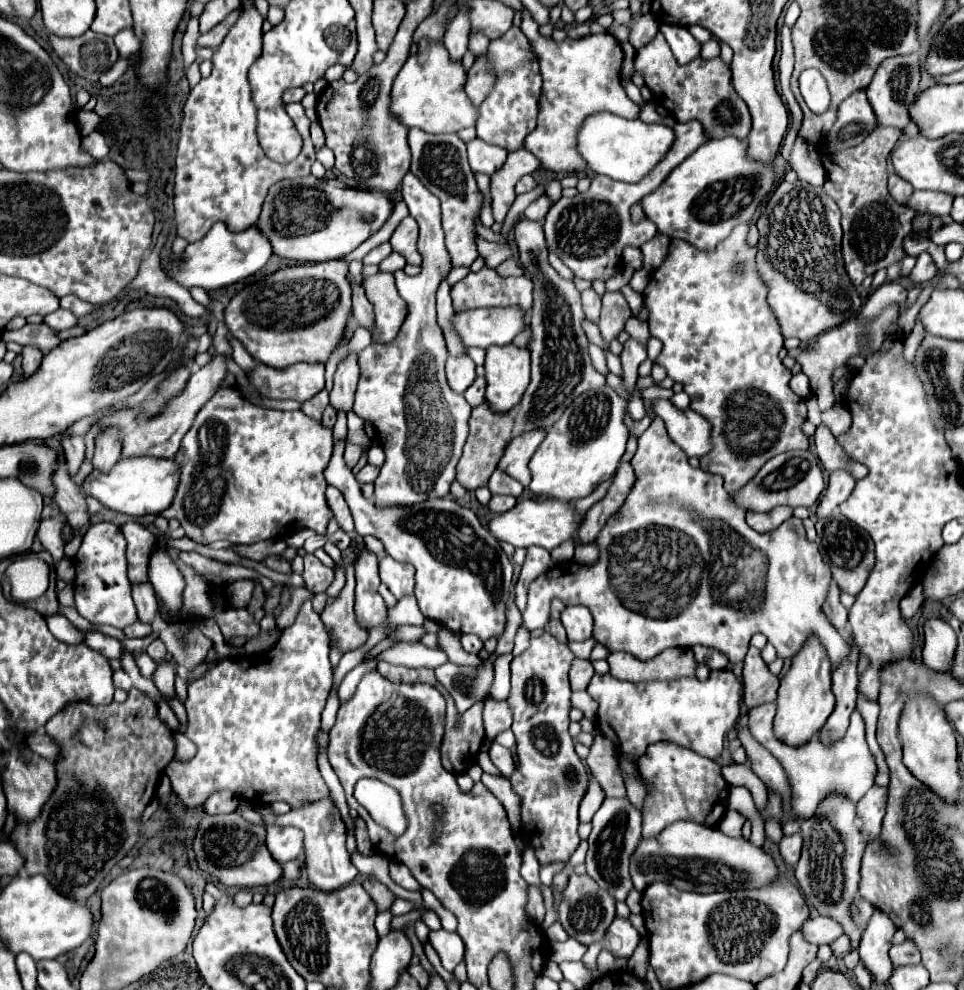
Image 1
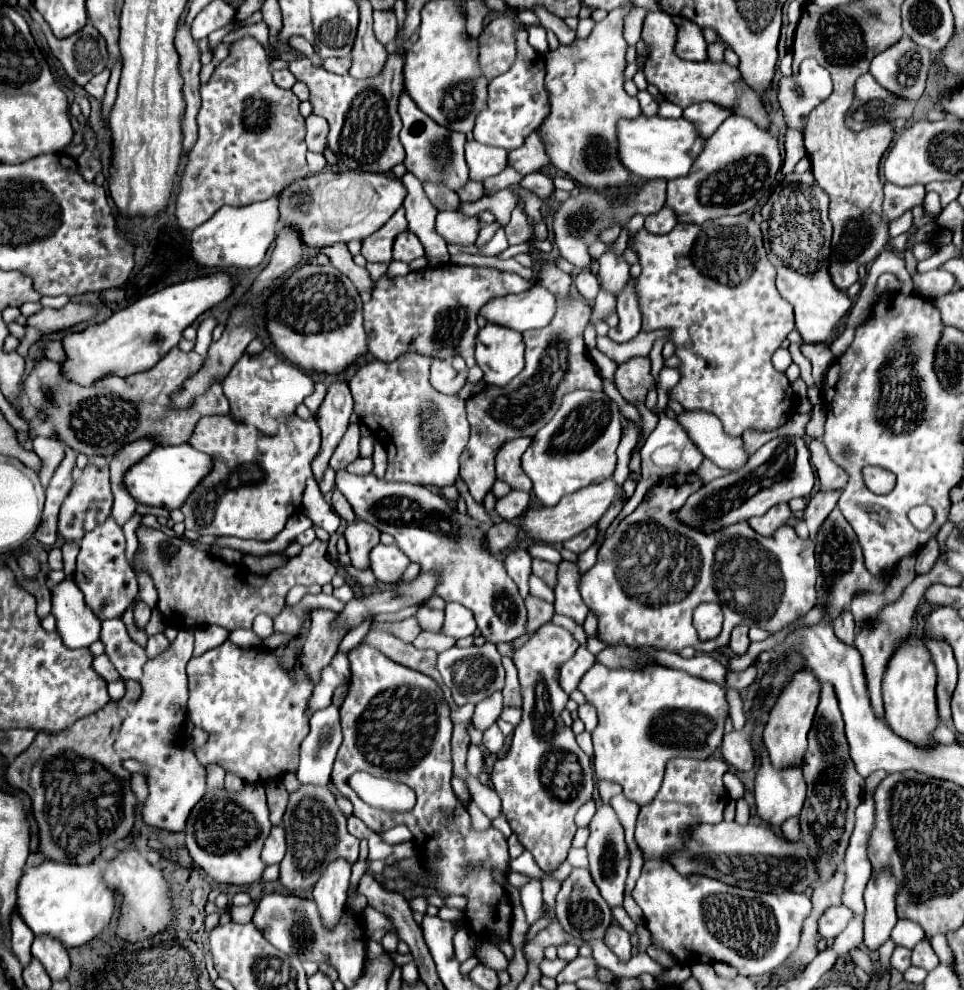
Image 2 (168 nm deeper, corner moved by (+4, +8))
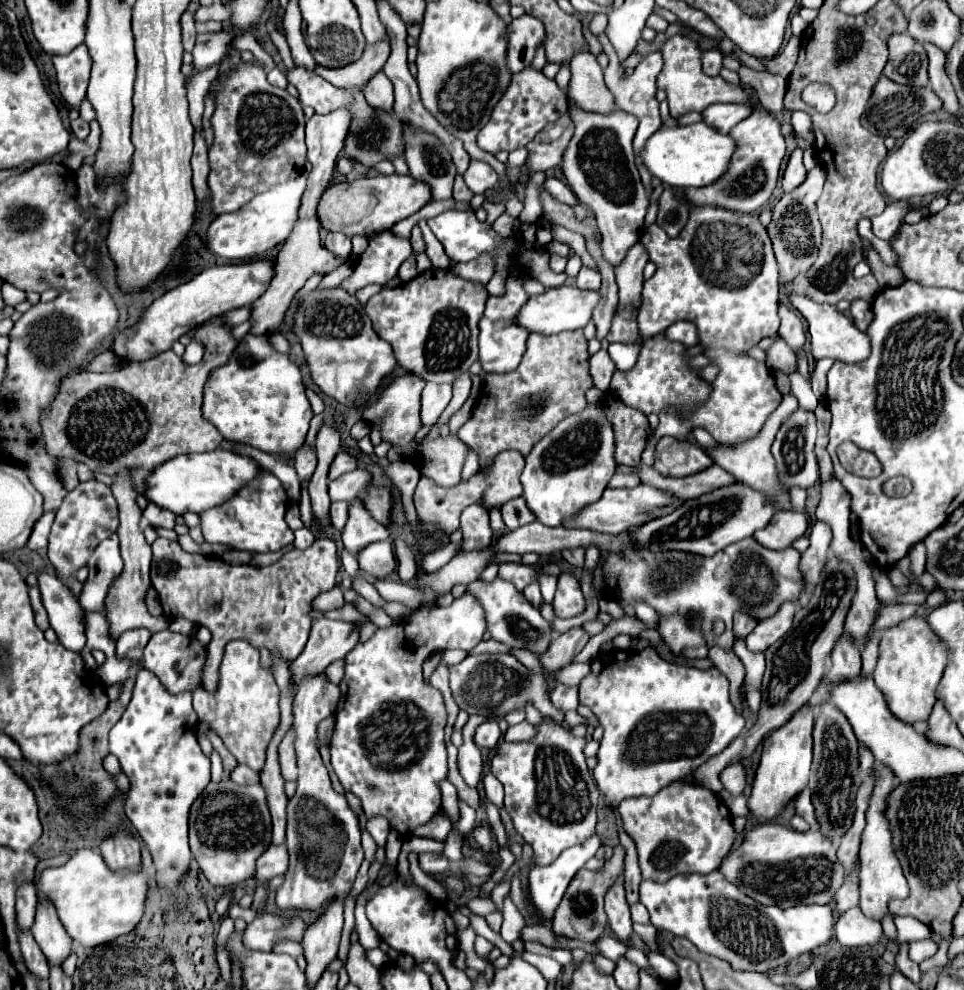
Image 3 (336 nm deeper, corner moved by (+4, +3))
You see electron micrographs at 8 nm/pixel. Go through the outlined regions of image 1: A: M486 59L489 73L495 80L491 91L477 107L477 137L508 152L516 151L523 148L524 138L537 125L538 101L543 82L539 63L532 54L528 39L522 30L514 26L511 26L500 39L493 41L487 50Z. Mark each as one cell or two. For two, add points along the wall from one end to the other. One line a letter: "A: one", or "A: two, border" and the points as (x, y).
A: one

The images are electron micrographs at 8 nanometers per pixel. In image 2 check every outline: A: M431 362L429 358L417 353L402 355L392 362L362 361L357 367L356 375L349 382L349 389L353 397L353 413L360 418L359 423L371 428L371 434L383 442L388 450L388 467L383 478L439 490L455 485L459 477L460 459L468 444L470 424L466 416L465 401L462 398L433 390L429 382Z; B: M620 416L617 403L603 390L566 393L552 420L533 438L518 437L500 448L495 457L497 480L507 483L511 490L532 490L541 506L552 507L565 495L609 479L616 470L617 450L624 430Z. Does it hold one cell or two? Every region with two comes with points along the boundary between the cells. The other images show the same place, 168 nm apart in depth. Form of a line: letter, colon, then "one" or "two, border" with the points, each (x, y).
A: one
B: two, border (531, 438), (520, 457), (521, 469), (531, 480), (531, 489)

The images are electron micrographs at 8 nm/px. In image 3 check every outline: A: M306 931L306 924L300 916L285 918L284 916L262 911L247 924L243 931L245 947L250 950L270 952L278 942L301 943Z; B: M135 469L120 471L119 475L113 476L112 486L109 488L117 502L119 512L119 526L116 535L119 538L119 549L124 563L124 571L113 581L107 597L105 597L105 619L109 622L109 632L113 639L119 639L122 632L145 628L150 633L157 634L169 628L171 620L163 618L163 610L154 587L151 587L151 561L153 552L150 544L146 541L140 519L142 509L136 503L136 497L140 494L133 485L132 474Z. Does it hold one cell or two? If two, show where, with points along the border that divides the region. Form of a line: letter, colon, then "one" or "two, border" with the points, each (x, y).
A: one
B: two, border (151, 587), (144, 597), (146, 608), (152, 615), (162, 618)

